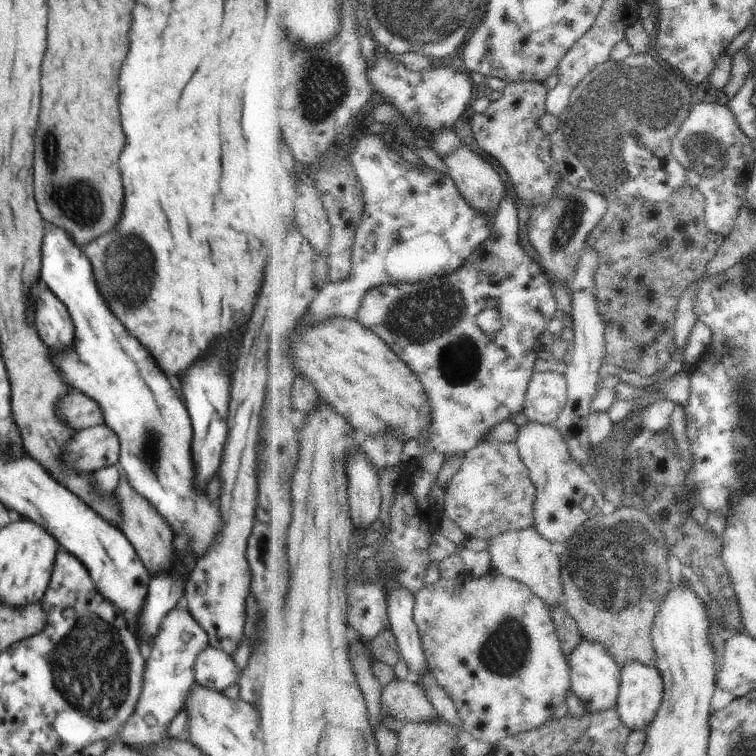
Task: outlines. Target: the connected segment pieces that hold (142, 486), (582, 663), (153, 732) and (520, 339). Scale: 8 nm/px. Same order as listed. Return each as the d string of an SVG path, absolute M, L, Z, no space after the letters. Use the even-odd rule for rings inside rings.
M52 228L52 234L44 236L40 276L44 284L64 302L75 326L72 346L60 352L50 352L50 358L52 362L56 360L56 368L62 380L68 386L80 390L82 394L88 394L88 398L100 404L106 424L120 438L120 466L132 488L144 498L148 498L152 506L156 506L156 510L170 522L170 526L174 528L174 534L188 538L192 544L192 550L196 552L196 556L200 556L200 552L206 550L210 542L216 538L216 534L220 532L222 518L220 518L218 506L212 504L206 498L206 494L200 494L196 490L196 478L192 468L194 464L192 464L192 452L190 452L192 426L182 398L174 390L172 382L160 372L154 358L140 346L140 342L136 342L136 338L132 338L126 332L122 322L108 310L108 306L100 296L88 257L83 253L82 248L74 244L70 236L60 228ZM160 440L162 440L162 462L156 464L156 444L160 444Z
M584 639L580 648L571 656L572 691L587 705L587 712L598 714L609 711L619 703L623 668L616 662L611 652L602 644Z
M181 602L162 619L153 642L150 656L145 660L143 685L134 714L122 730L122 742L136 748L172 736L178 728L186 695L195 683L194 663L202 649L209 645L209 638L189 610L182 608Z
M507 197L502 203L500 214L495 222L491 237L475 250L475 253L472 254L466 265L459 268L454 274L435 278L431 281L400 284L386 283L375 286L364 297L362 308L359 312L359 321L363 323L365 327L376 331L392 347L392 350L395 350L423 380L424 386L427 388L429 397L431 398L433 409L435 410L433 413L435 424L430 428L431 444L435 447L436 451L440 451L450 457L453 455L465 456L478 445L484 444L498 426L504 424L506 421L516 423L515 419L525 414L529 386L536 373L534 368L536 368L536 362L538 362L538 358L540 358L540 351L543 350L542 334L550 328L550 322L554 320L556 310L559 309L559 299L541 264L532 257L532 253L526 252L526 248L522 246L522 238L520 238L522 230L520 230L520 226L522 226L522 222L520 222L520 210L518 210L516 200ZM493 307L496 307L496 312L501 314L503 327L495 333L488 334L488 332L480 326L478 320L480 320L482 312L486 312L486 308Z

